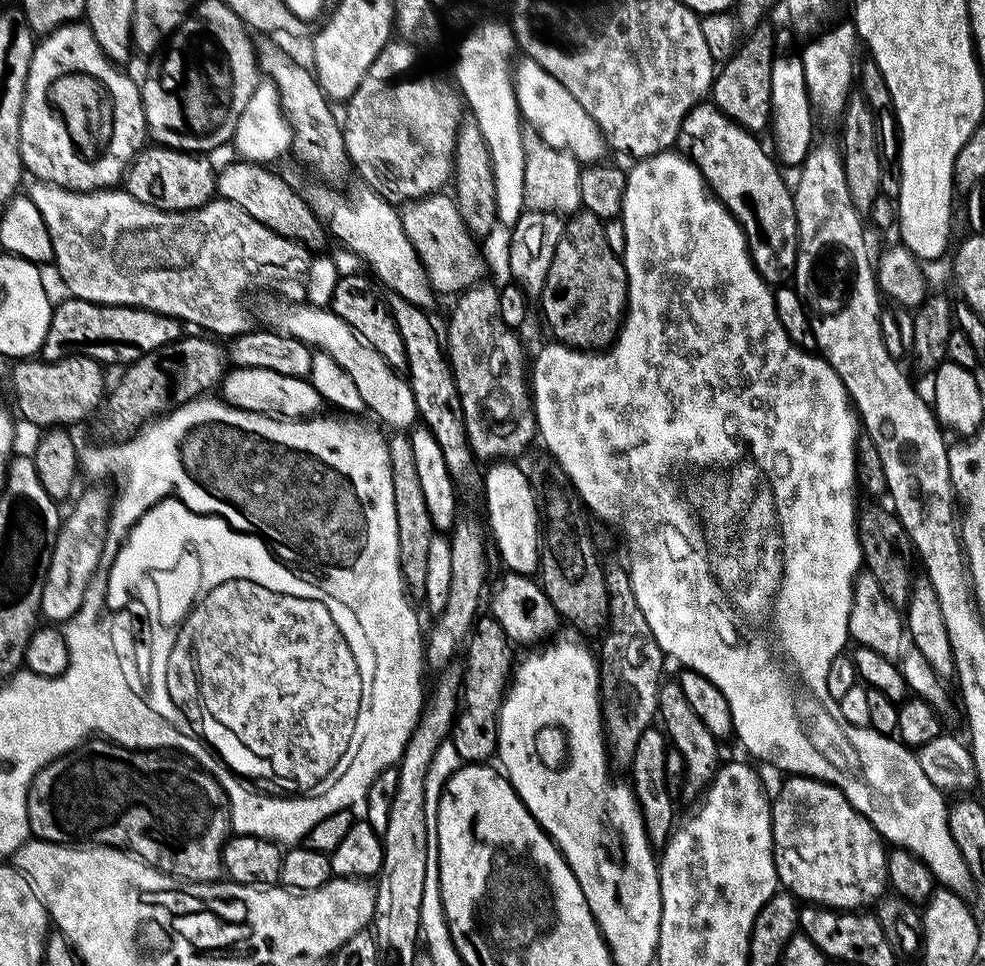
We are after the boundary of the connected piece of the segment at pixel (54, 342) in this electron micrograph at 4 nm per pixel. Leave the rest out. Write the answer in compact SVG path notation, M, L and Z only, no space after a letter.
M64 298L52 309L49 330L38 353L42 360L61 360L67 356L94 358L99 364L111 366L133 364L138 358L158 350L163 344L181 339L181 321L173 316L160 316L143 308L126 308L95 304L89 300Z

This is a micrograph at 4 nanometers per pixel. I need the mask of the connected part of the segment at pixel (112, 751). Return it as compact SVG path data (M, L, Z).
M96 738L89 752L65 751L41 768L28 784L29 833L37 840L57 842L67 841L67 836L81 836L81 841L92 846L135 853L139 859L181 881L219 881L224 846L230 836L230 816L222 803L220 786L199 767L175 758L180 759L156 750L121 748L104 738Z

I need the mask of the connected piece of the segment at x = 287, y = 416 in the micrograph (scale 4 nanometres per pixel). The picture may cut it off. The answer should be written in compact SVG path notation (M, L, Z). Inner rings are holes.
M233 367L222 379L218 392L221 392L219 395L223 403L229 408L241 408L244 412L256 412L260 416L273 416L275 420L306 420L315 417L321 411L319 408L324 408L326 404L309 379L261 367Z

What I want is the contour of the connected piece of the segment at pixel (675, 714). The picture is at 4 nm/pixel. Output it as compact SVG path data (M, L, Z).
M668 678L661 683L658 697L658 720L661 720L659 723L669 739L671 747L675 751L676 748L680 751L680 760L684 763L685 794L699 797L708 788L722 765L721 741L706 728L706 724L694 712L682 692L682 686L675 679Z

